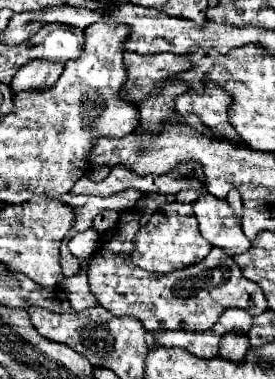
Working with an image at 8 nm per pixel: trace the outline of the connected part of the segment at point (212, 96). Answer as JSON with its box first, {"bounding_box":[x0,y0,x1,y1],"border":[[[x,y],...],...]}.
{"bounding_box":[175,86,241,144],"border":[[[215,86],[215,90],[207,90],[207,94],[191,94],[191,90],[185,92],[183,96],[179,96],[175,100],[175,110],[181,116],[189,114],[189,112],[199,114],[203,124],[213,128],[213,132],[217,136],[225,136],[225,138],[231,138],[233,142],[241,144],[239,134],[235,134],[235,130],[231,130],[231,126],[227,126],[227,106],[229,104],[231,104],[231,100],[227,98],[227,92],[219,90],[219,86]]]}

